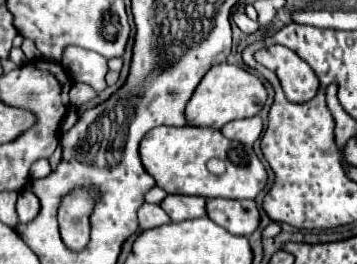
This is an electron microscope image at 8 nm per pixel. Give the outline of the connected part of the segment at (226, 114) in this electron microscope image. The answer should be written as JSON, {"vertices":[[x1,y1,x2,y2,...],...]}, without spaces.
{"vertices":[[220,63,220,65,214,65,204,75,200,85,196,87,192,99,186,105,186,121,190,125,220,129,220,127,224,127,226,123,230,123,234,119,244,119,244,117,258,115,260,109,264,107,266,99,268,99,268,91,256,75,252,75,246,69,240,69,236,65]]}

